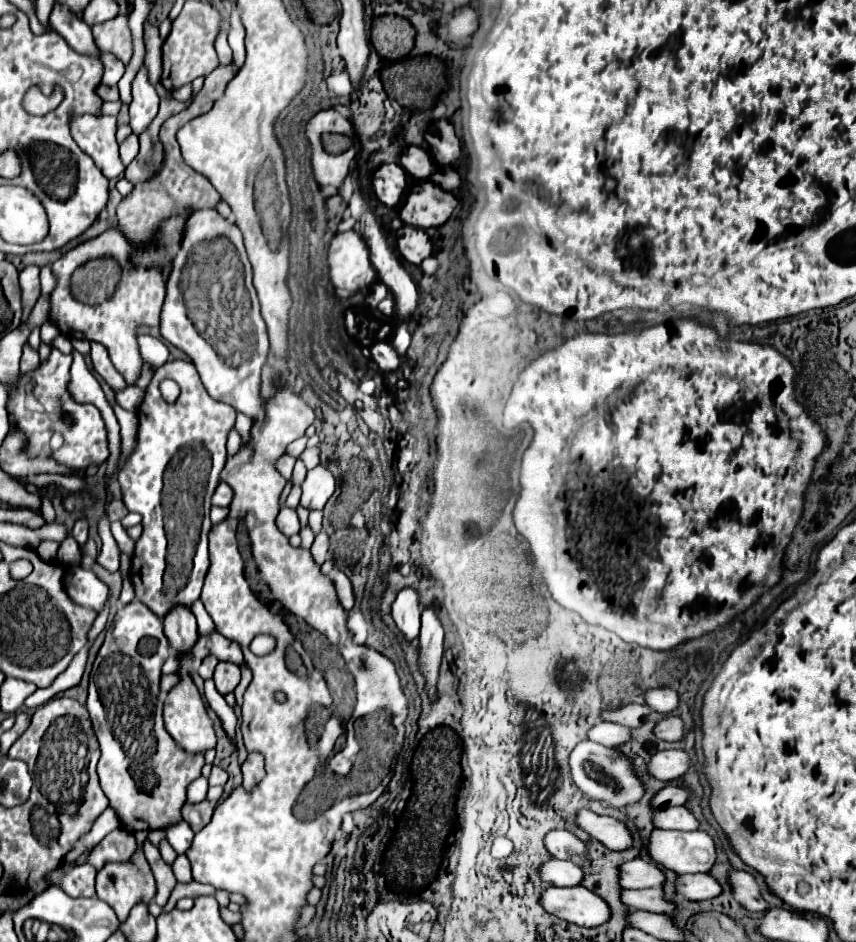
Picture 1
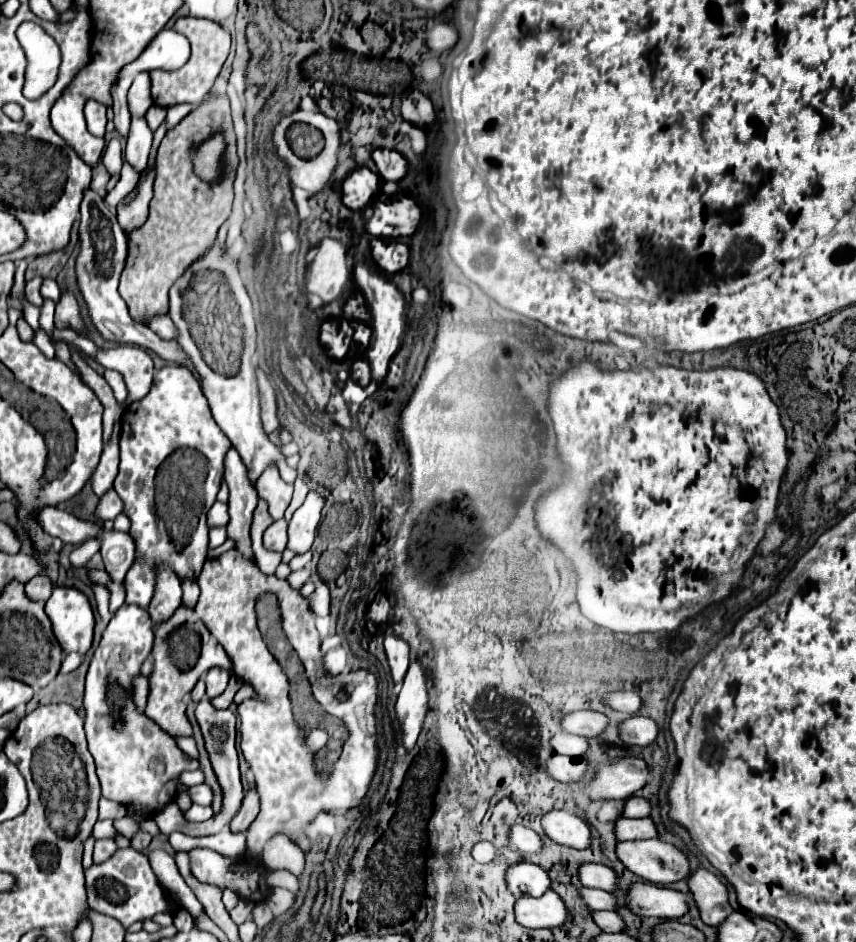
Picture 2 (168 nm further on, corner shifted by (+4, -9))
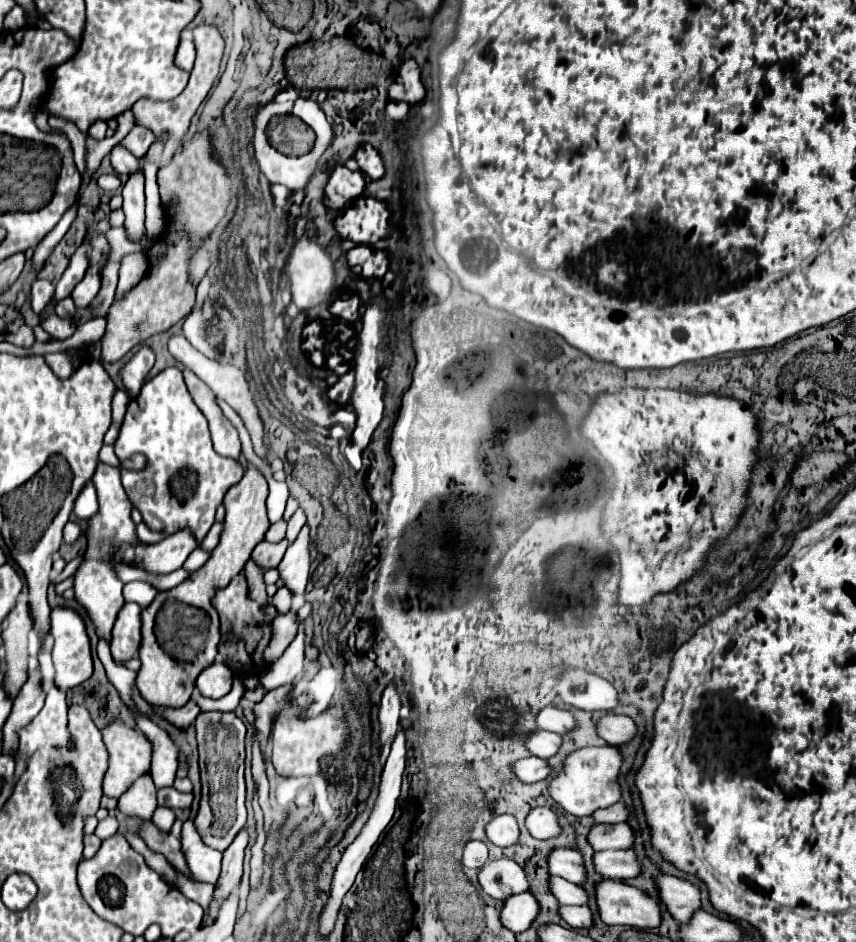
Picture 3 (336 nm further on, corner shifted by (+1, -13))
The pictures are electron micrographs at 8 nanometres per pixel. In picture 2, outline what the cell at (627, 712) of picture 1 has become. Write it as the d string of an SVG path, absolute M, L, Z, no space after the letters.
M570 711L560 719L560 727L566 733L580 735L580 737L600 735L600 731L604 731L606 723L608 723L606 717L596 711Z

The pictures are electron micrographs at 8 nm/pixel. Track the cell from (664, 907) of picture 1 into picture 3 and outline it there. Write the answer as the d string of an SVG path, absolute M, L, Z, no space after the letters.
M559 877L551 879L549 889L553 891L553 895L561 905L589 905L593 901L593 897L583 887L577 887L575 883L567 883L565 879Z

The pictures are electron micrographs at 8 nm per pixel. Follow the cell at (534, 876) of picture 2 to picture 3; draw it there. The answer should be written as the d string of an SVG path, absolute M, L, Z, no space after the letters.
M495 859L485 863L479 871L479 883L487 895L501 901L507 899L507 895L529 891L527 873L511 859Z

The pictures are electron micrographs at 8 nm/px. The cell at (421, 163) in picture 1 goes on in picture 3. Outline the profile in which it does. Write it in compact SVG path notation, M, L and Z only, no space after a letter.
M361 145L355 153L355 159L361 167L361 171L371 179L381 179L385 175L385 163L379 155L379 151L371 145Z

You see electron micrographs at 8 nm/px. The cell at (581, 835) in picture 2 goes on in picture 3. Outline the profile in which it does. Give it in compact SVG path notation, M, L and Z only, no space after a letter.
M535 807L527 815L527 829L535 839L551 839L561 835L561 825L557 815L549 807Z

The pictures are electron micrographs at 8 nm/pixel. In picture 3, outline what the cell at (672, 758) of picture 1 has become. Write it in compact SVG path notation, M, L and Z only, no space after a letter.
M583 747L571 753L565 761L565 769L549 781L551 797L571 815L593 815L597 809L605 809L621 801L619 775L623 773L623 755L619 747Z

